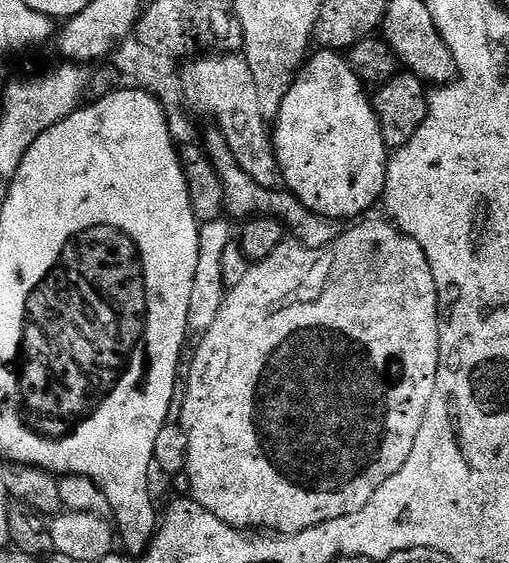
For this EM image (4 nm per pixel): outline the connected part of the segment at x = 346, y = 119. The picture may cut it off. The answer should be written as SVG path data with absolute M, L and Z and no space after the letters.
M326 48L318 52L320 54L316 58L314 55L295 77L295 83L289 88L279 114L273 120L275 158L279 161L282 185L301 200L305 208L313 208L313 212L326 218L358 219L363 216L358 214L365 213L374 202L382 199L387 183L389 151L383 142L372 99L363 95L363 81L353 72L346 57Z

